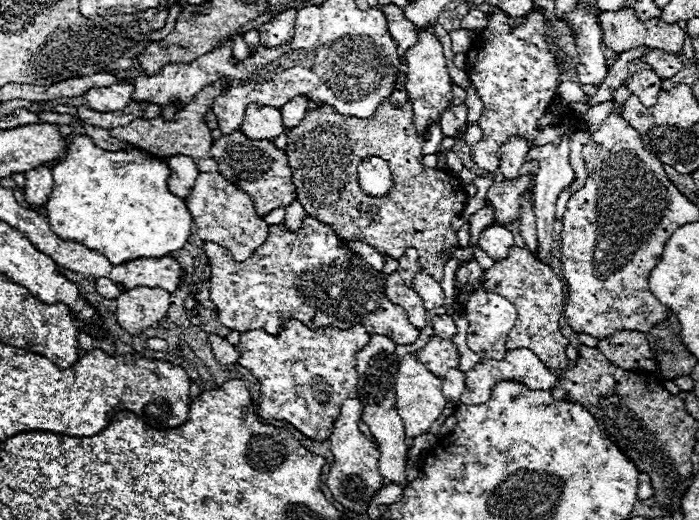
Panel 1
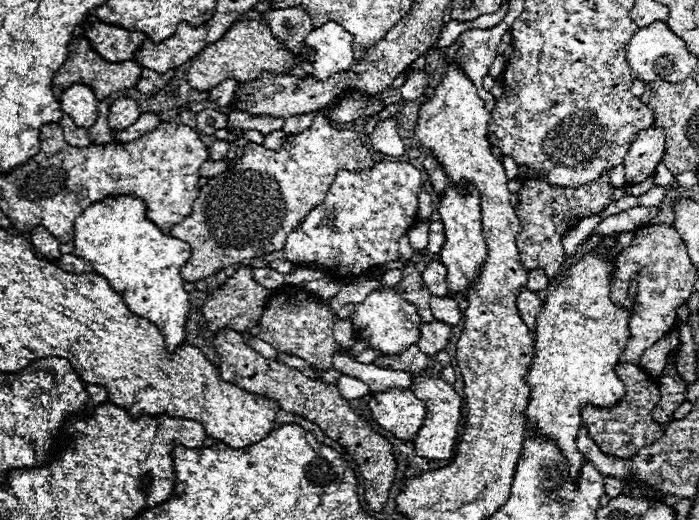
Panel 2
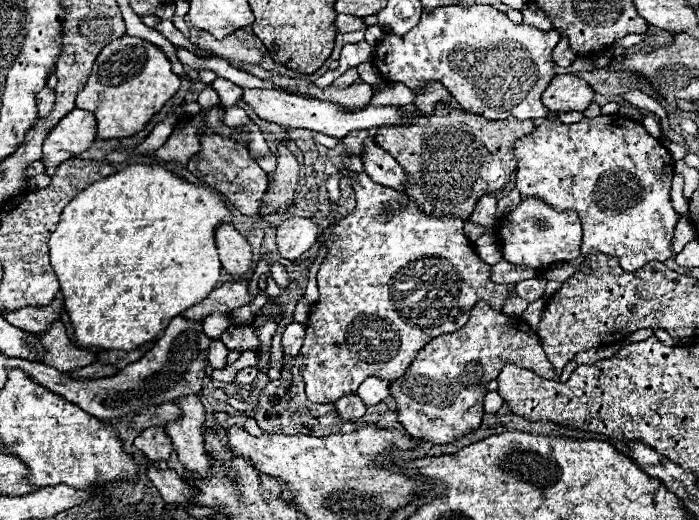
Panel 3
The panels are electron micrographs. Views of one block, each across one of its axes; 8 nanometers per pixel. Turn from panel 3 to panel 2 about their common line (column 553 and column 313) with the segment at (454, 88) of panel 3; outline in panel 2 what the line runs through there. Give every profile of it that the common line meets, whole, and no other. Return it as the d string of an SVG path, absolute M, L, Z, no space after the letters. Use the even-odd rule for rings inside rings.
M330 20L314 28L304 44L314 50L314 72L310 74L314 80L326 80L332 74L348 71L355 64L352 36L338 22Z

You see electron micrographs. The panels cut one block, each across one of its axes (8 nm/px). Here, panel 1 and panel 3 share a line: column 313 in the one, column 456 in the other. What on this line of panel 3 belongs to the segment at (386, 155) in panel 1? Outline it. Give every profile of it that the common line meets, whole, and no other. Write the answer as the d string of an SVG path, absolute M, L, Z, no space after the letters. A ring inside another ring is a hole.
M438 104L430 116L418 116L414 124L400 124L398 128L378 128L374 140L380 148L390 152L404 168L408 176L408 190L404 194L414 196L414 200L424 212L430 212L434 216L458 216L466 220L482 194L498 194L506 186L518 166L514 144L520 136L530 134L534 128L534 120L486 120L484 116L468 114L446 104Z

